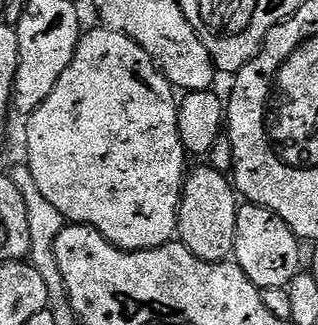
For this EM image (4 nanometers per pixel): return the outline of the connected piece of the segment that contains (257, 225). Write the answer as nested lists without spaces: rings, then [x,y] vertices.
[[[242,203],[237,210],[235,222],[235,242],[233,243],[232,259],[251,278],[256,288],[288,289],[289,284],[302,271],[301,264],[302,241],[271,210],[258,204]]]

